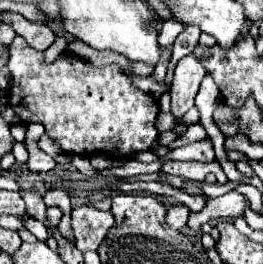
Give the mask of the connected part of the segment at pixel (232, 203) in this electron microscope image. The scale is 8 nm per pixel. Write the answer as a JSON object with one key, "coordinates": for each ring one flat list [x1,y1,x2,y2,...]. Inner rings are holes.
{"coordinates":[[228,192,224,196,212,198,200,212,190,212,188,226,198,232,202,228,202,224,206,224,210,220,242,216,244,208,246,208,246,198,238,192]]}

